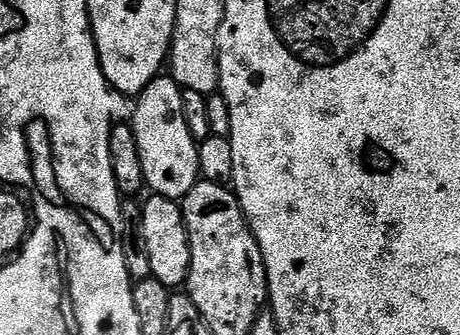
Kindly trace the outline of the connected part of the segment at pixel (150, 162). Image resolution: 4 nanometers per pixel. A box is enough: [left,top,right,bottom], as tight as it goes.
[131,76,199,202]

